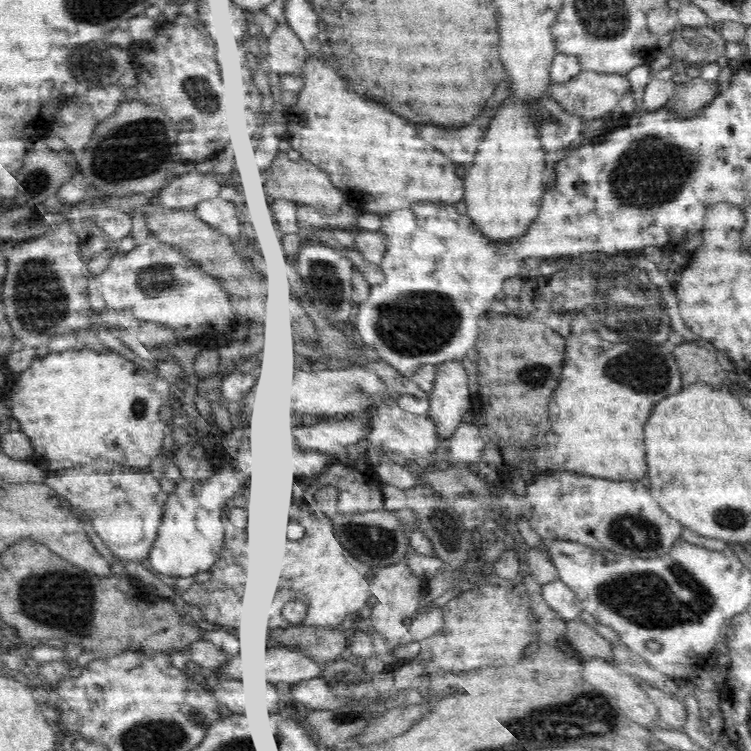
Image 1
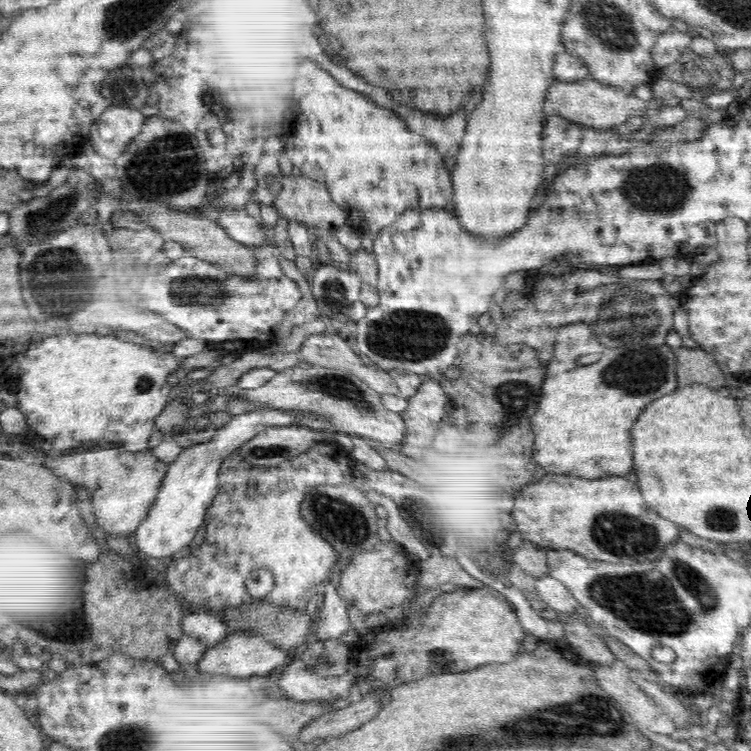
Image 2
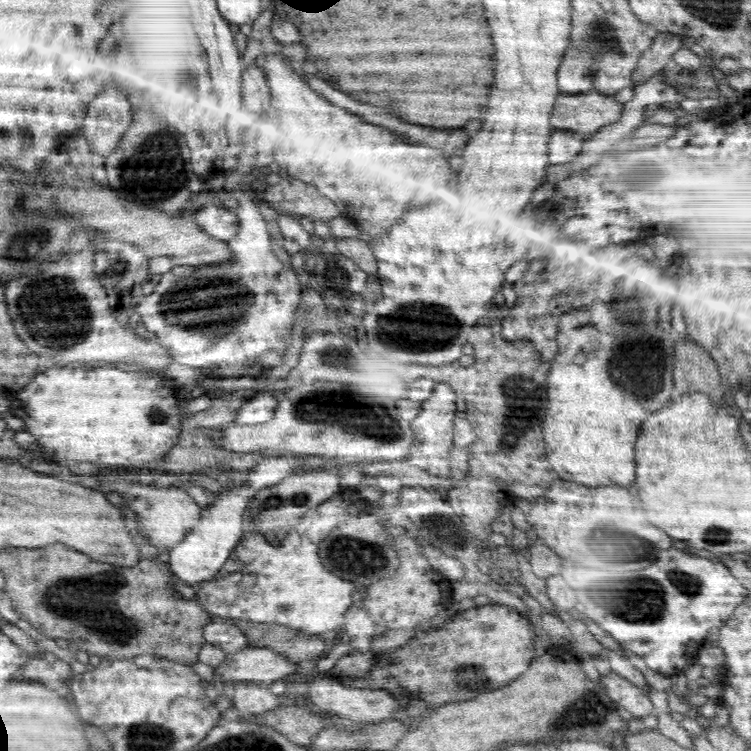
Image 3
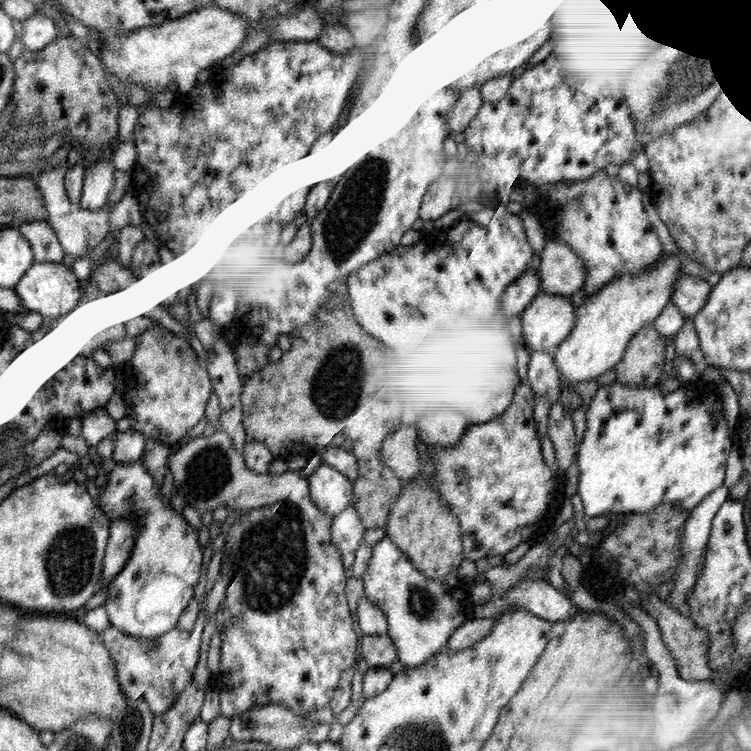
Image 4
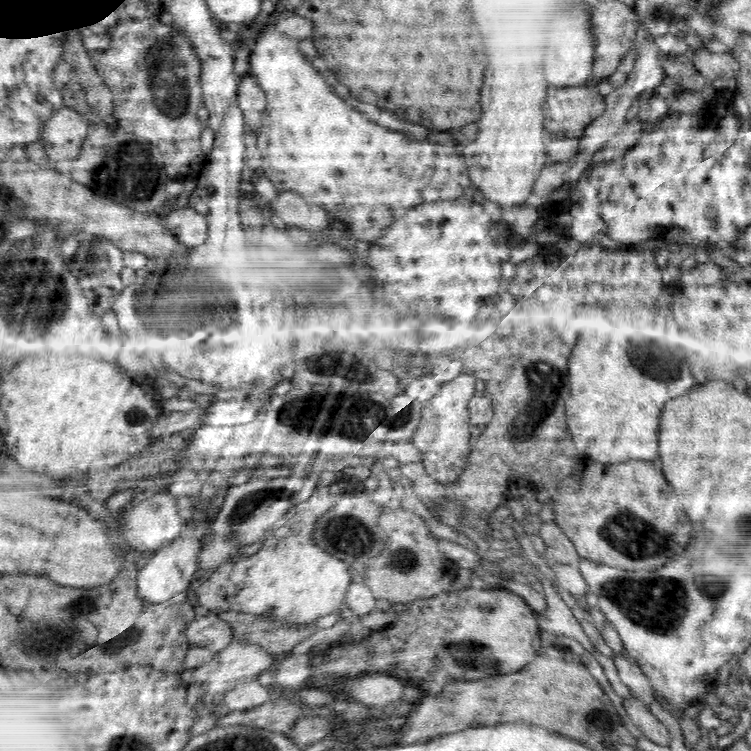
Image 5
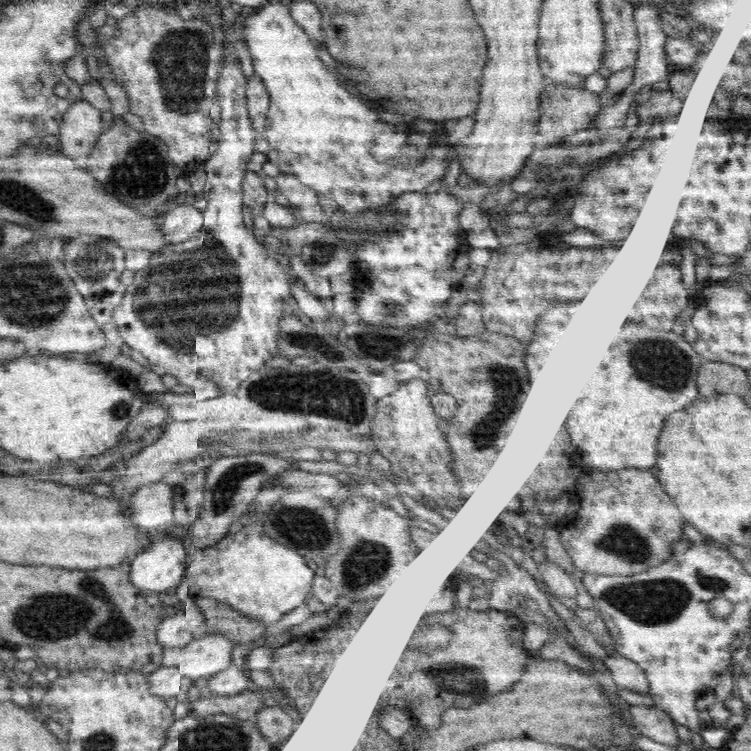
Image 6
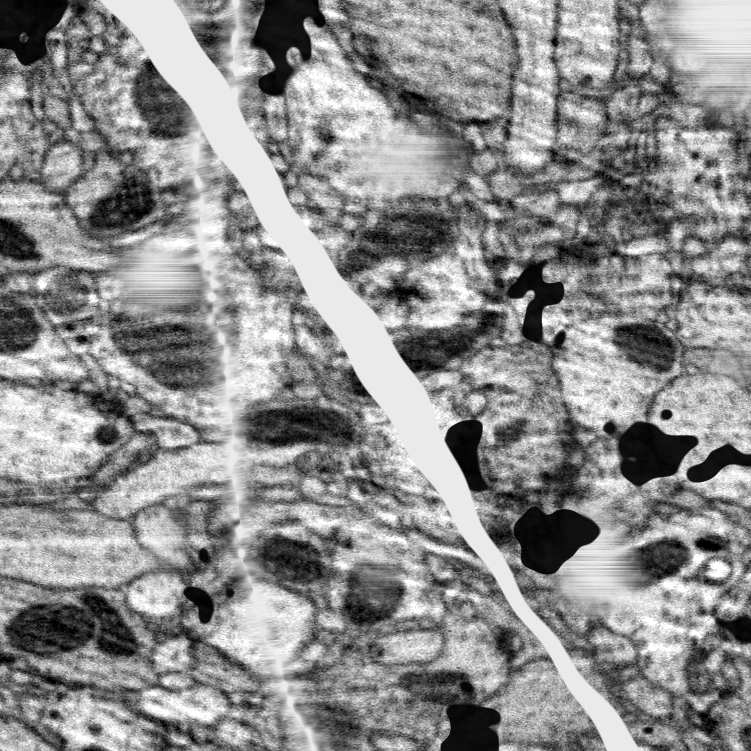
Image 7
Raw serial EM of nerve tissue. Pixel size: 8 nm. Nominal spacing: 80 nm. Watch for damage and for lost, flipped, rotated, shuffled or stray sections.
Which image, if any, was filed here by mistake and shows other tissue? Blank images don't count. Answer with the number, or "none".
4

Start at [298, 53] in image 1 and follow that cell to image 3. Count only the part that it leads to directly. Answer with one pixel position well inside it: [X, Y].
[257, 96]

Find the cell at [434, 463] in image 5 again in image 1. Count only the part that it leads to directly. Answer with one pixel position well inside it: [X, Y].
[451, 397]

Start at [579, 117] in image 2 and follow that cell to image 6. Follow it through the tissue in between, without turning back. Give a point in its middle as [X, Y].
[565, 111]

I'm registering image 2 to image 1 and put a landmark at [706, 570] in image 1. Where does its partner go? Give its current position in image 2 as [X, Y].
[706, 573]

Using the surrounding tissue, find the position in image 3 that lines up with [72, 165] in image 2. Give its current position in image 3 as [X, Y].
[66, 162]

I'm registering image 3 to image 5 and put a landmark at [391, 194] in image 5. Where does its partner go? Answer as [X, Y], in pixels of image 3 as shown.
[395, 195]

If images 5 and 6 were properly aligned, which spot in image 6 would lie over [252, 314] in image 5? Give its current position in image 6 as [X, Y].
[248, 284]

